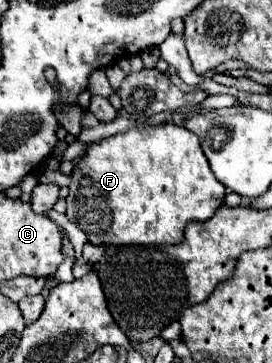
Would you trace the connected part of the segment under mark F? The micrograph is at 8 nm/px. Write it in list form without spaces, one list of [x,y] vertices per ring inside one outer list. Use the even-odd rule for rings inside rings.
[[[164,122],[164,124],[148,126],[148,128],[130,128],[128,132],[122,132],[122,134],[116,134],[116,136],[110,136],[110,138],[104,138],[100,142],[90,144],[86,154],[78,160],[78,164],[72,172],[70,196],[66,198],[66,202],[68,202],[66,216],[72,222],[78,222],[76,226],[88,236],[88,242],[92,242],[92,244],[114,244],[114,246],[124,246],[124,244],[136,244],[136,246],[142,246],[142,244],[180,244],[182,238],[184,238],[186,226],[190,222],[206,222],[222,206],[224,196],[226,196],[226,188],[212,174],[212,170],[208,166],[208,160],[204,158],[204,152],[200,150],[198,138],[190,130],[186,130],[184,126]]]

